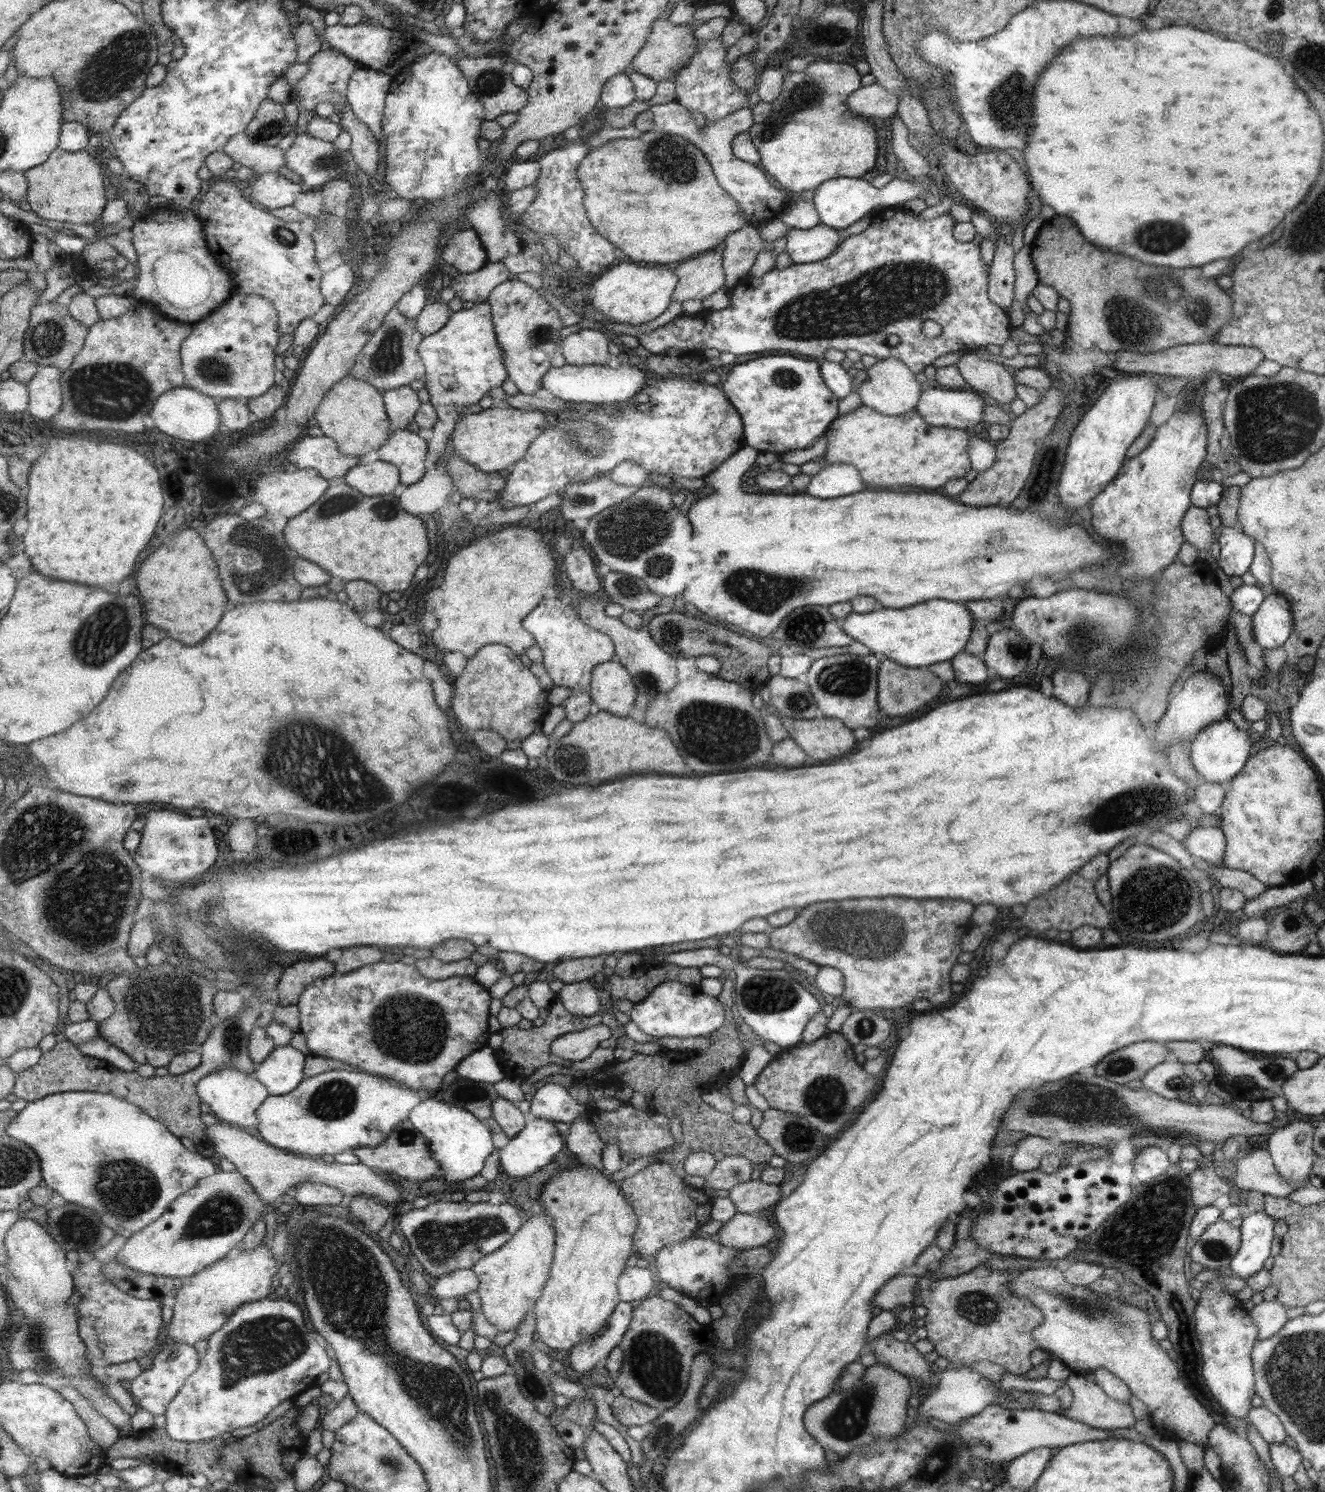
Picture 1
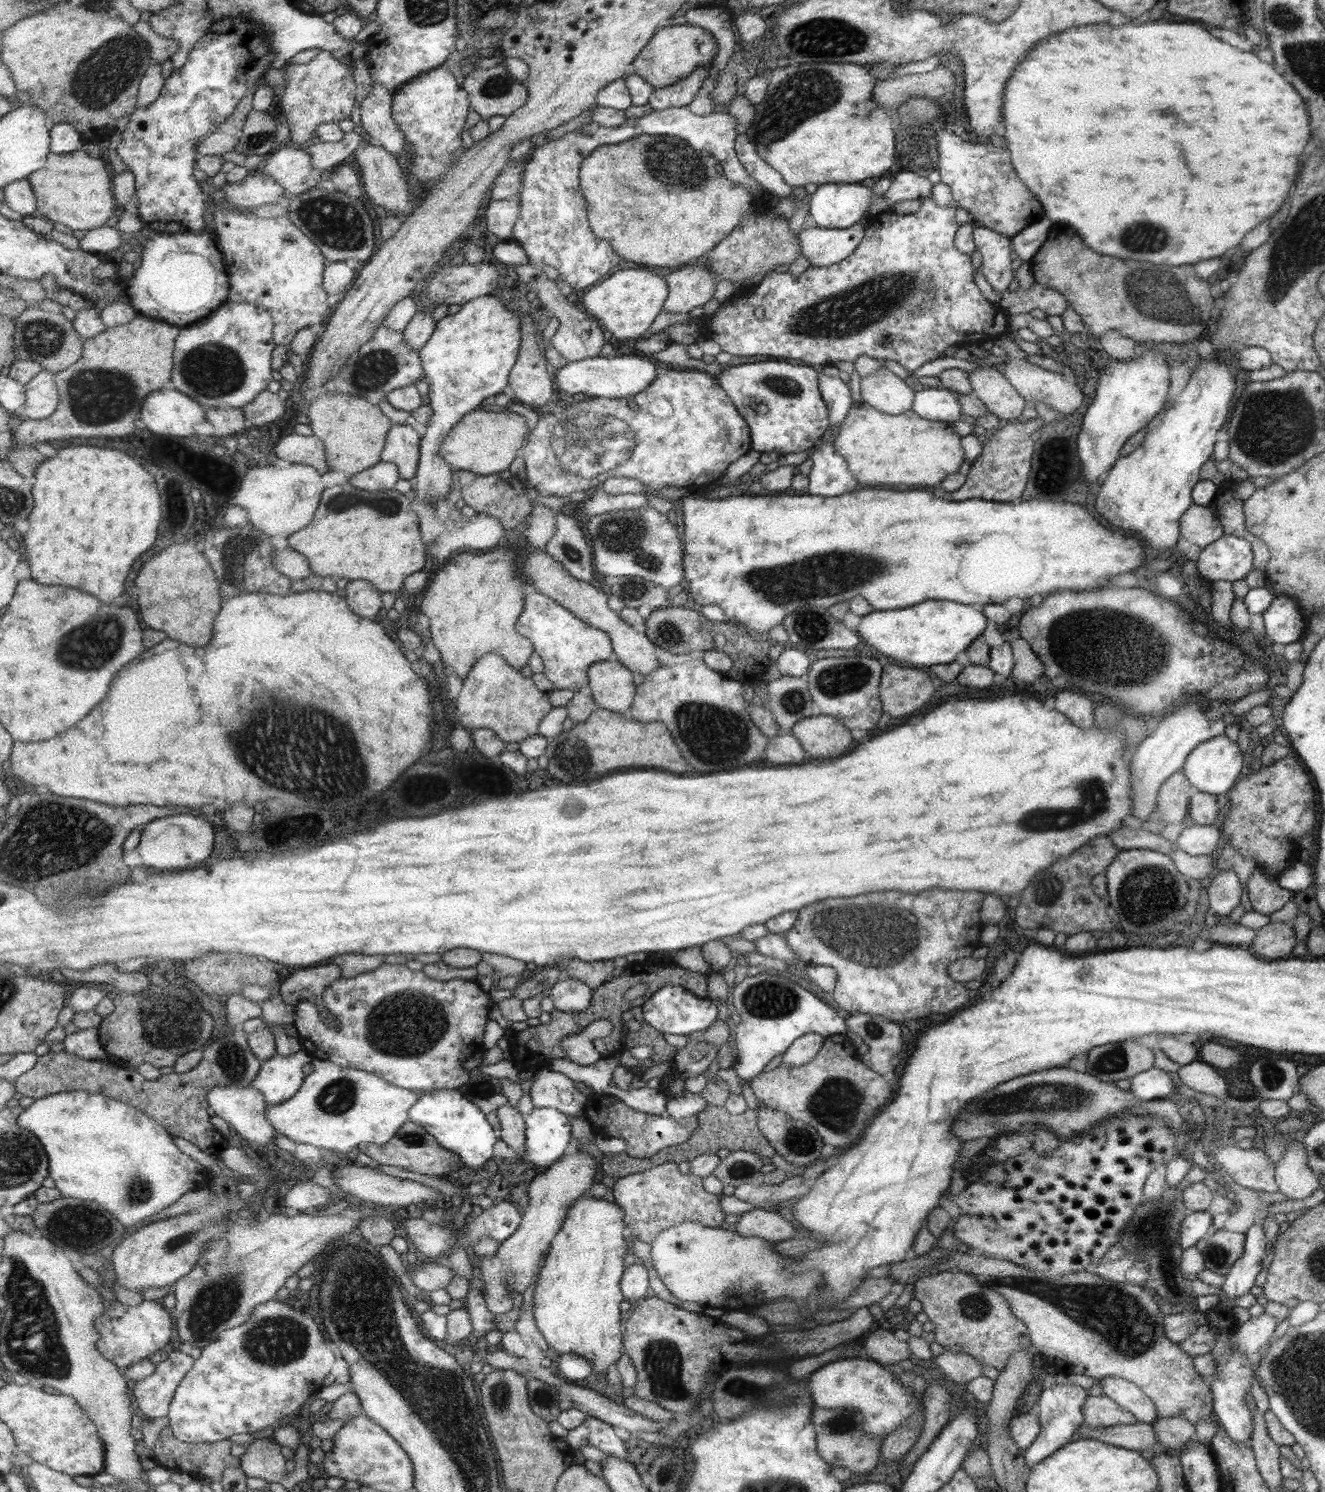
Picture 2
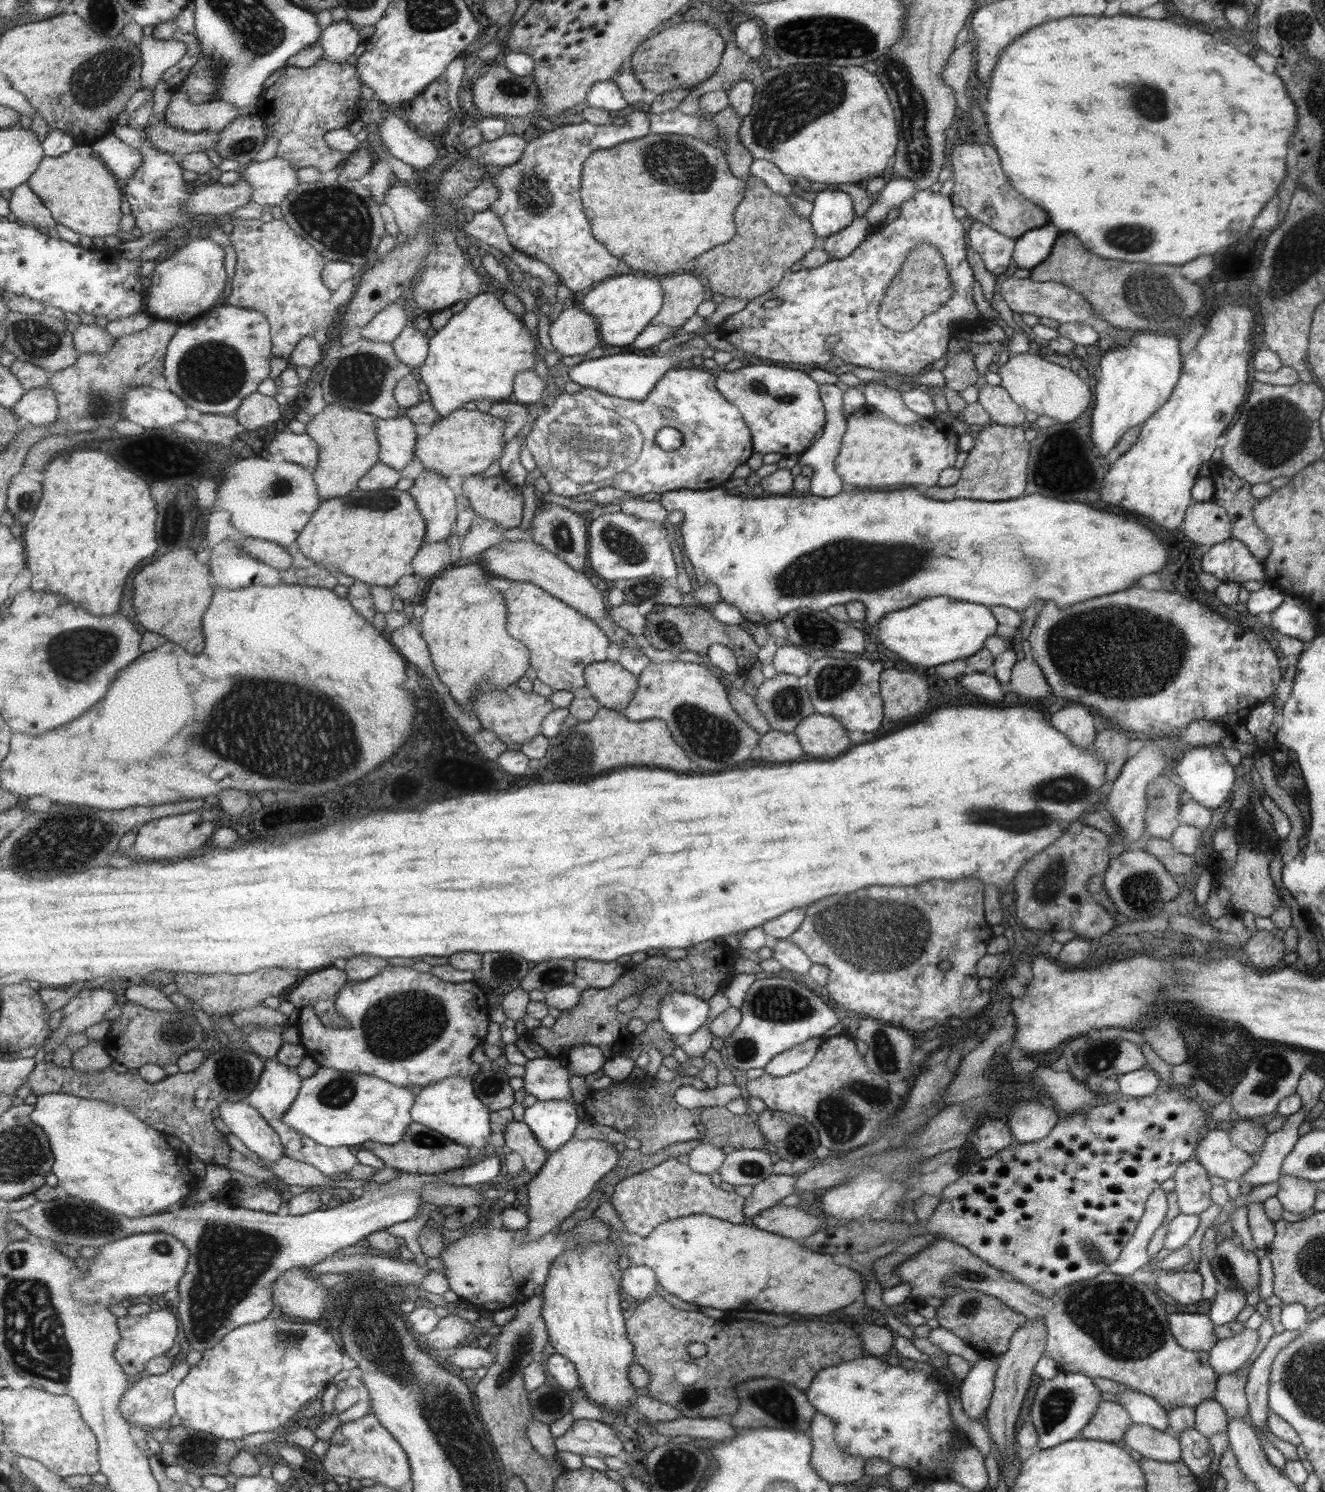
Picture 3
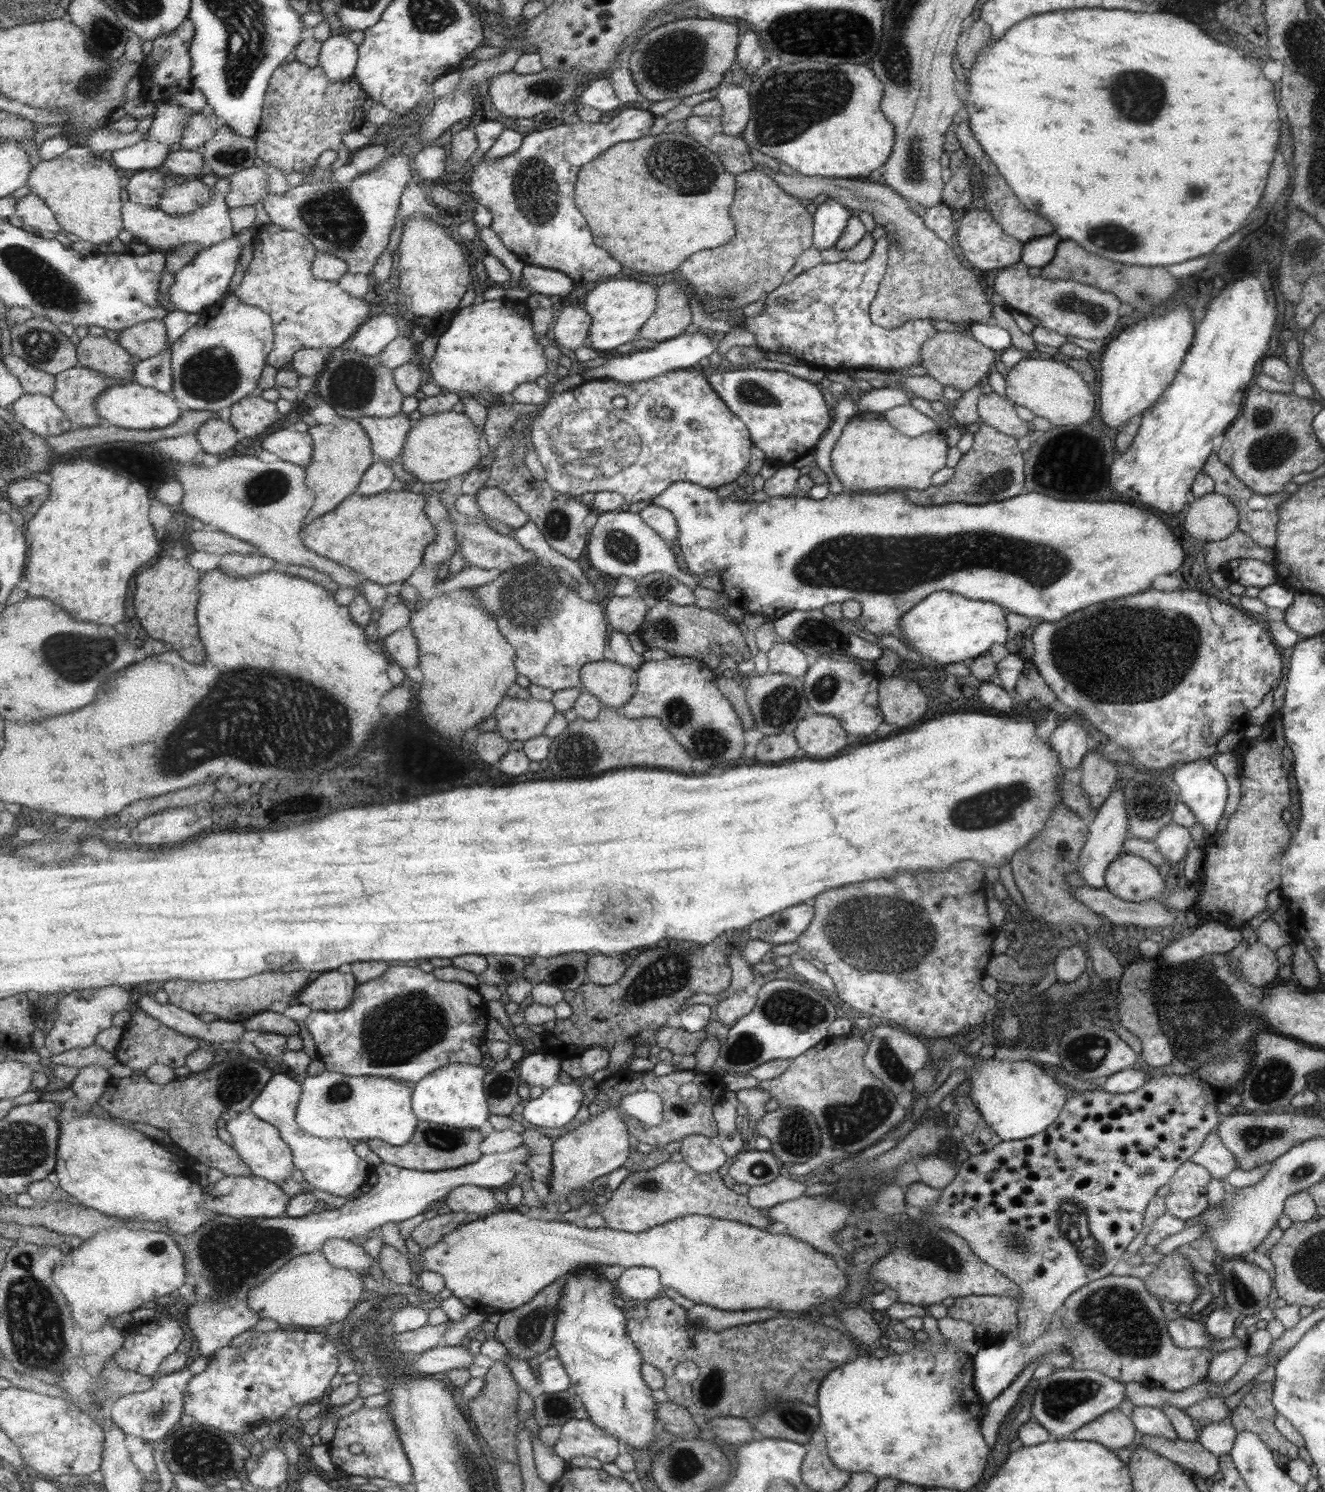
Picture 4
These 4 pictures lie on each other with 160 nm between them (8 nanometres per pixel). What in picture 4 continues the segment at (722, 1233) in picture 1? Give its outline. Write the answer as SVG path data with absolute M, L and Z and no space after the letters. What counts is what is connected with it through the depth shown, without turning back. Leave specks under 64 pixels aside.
M803 1196L777 1204L769 1208L769 1212L767 1212L769 1220L772 1220L772 1224L777 1229L784 1231L786 1235L792 1236L801 1242L807 1243L815 1251L840 1258L843 1266L849 1264L848 1250L834 1242L832 1236L833 1232L841 1230L850 1221L852 1214L850 1206L845 1206L843 1203L831 1202L822 1197L806 1198Z

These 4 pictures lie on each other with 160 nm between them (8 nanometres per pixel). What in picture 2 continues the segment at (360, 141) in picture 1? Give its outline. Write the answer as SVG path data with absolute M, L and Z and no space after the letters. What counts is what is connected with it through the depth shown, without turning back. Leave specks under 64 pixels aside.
M365 136L363 141L363 145L354 152L354 158L361 174L361 181L366 190L366 196L387 212L395 214L395 216L403 215L407 218L409 215L412 215L418 204L411 202L407 176L403 173L403 168L399 166L398 156L391 154L367 136Z

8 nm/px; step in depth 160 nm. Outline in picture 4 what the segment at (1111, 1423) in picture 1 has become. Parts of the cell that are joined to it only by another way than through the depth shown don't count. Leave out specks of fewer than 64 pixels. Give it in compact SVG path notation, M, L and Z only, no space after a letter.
M1119 1409L1108 1410L1107 1413L1100 1414L1095 1421L1083 1425L1073 1433L1067 1436L1072 1441L1091 1441L1101 1443L1101 1446L1113 1448L1127 1448L1131 1440L1135 1438L1133 1424L1127 1416Z

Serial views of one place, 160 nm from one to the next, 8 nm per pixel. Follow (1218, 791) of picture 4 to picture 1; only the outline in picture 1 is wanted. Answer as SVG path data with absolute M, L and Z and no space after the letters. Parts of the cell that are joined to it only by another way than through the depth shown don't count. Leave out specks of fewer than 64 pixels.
M1227 717L1219 722L1213 722L1208 728L1201 729L1200 733L1189 742L1189 758L1194 771L1209 784L1223 786L1240 773L1245 766L1245 758L1249 756L1249 738L1243 730L1239 730Z

